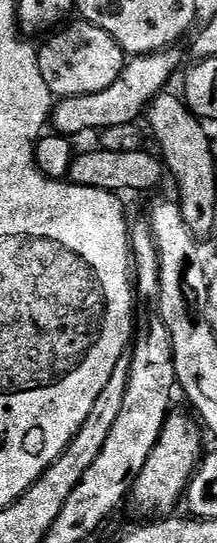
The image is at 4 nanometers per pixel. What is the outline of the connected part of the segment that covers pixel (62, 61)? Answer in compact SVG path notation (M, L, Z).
M79 20L77 24L67 24L59 28L50 35L55 37L48 38L38 49L40 75L44 75L48 91L58 99L92 95L96 91L104 91L104 87L112 87L112 83L116 83L128 60L127 54L122 52L116 39L112 39L108 31L89 25L83 20Z

